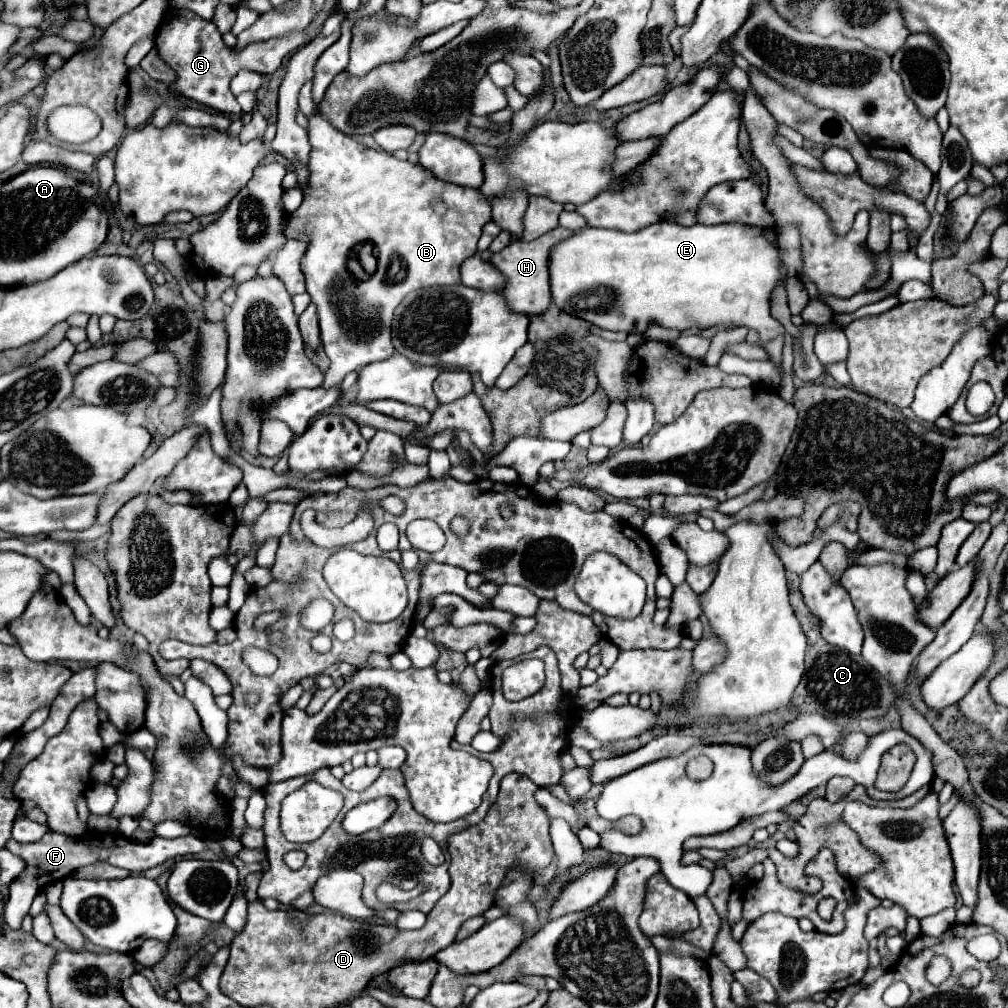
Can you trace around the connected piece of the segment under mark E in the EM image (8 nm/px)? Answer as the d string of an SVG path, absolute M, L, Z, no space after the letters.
M657 222L631 234L613 228L585 226L551 248L549 286L551 300L559 310L605 330L639 330L643 334L649 322L677 330L687 330L691 326L709 328L715 324L739 324L757 330L761 344L765 344L785 332L769 312L769 296L779 282L779 264L779 250L759 234L759 228L753 230L745 224L713 228L695 224L683 228L673 222Z

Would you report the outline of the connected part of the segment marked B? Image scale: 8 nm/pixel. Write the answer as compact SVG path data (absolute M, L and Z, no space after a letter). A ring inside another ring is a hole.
M319 108L309 120L307 132L311 140L309 178L299 186L303 204L289 216L285 236L307 244L301 258L301 272L307 280L307 292L317 306L323 348L331 360L322 384L328 389L339 385L345 374L393 356L391 318L407 292L461 282L459 266L465 258L475 254L481 228L491 220L491 202L475 188L443 182L433 178L433 174L419 164L401 162L393 154L359 144L351 136L335 130L319 114ZM361 254L369 254L375 260L373 272L363 268Z

